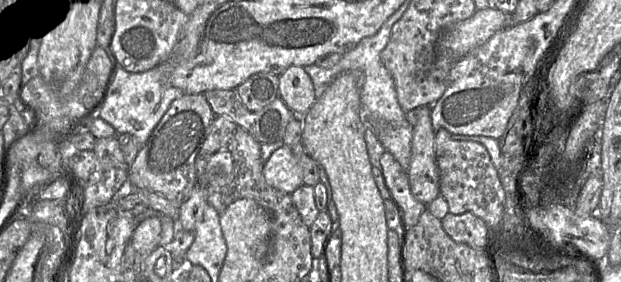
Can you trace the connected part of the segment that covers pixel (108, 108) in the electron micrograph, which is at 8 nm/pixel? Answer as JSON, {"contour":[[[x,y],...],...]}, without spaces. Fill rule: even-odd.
{"contour":[[[164,64],[138,73],[126,71],[116,65],[110,77],[102,103],[96,110],[97,115],[109,123],[117,134],[129,133],[142,146],[151,135],[171,103],[185,93],[172,86],[164,75]]]}

